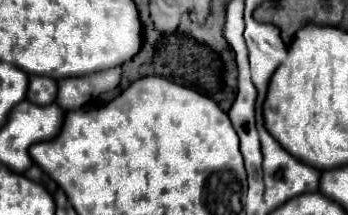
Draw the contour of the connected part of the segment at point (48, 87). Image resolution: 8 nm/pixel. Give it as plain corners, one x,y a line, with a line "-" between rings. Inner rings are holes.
29,76
27,100
33,104
53,104
57,98
57,82
47,76

